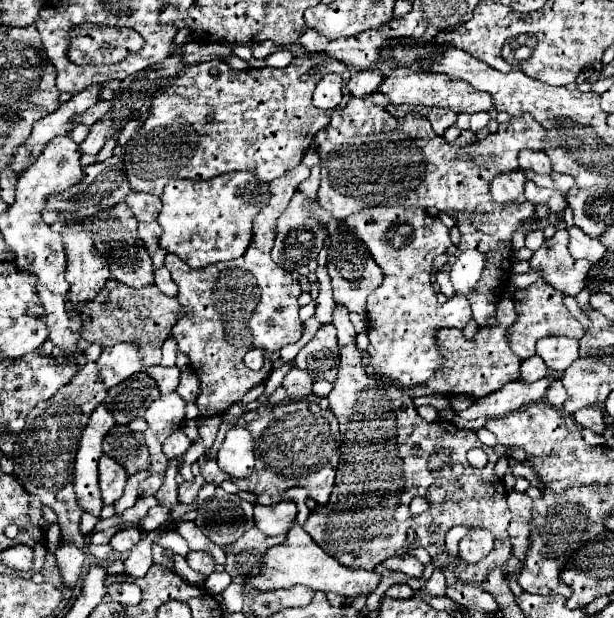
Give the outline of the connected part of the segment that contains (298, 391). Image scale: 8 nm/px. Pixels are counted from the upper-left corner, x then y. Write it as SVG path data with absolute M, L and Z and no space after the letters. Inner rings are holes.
M294 366L286 374L286 378L282 382L282 388L286 390L290 400L304 400L304 398L308 398L312 394L312 384L314 382L312 382L310 374L306 370L300 370L300 368Z

